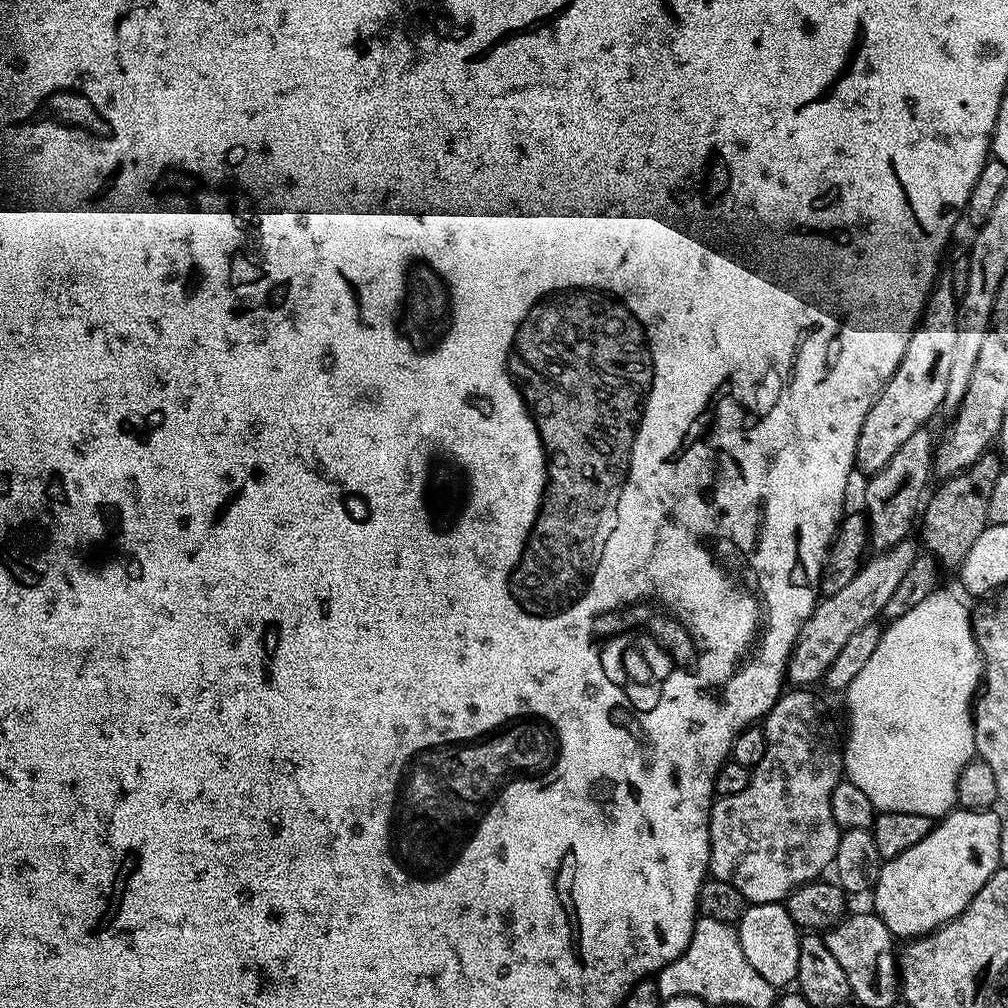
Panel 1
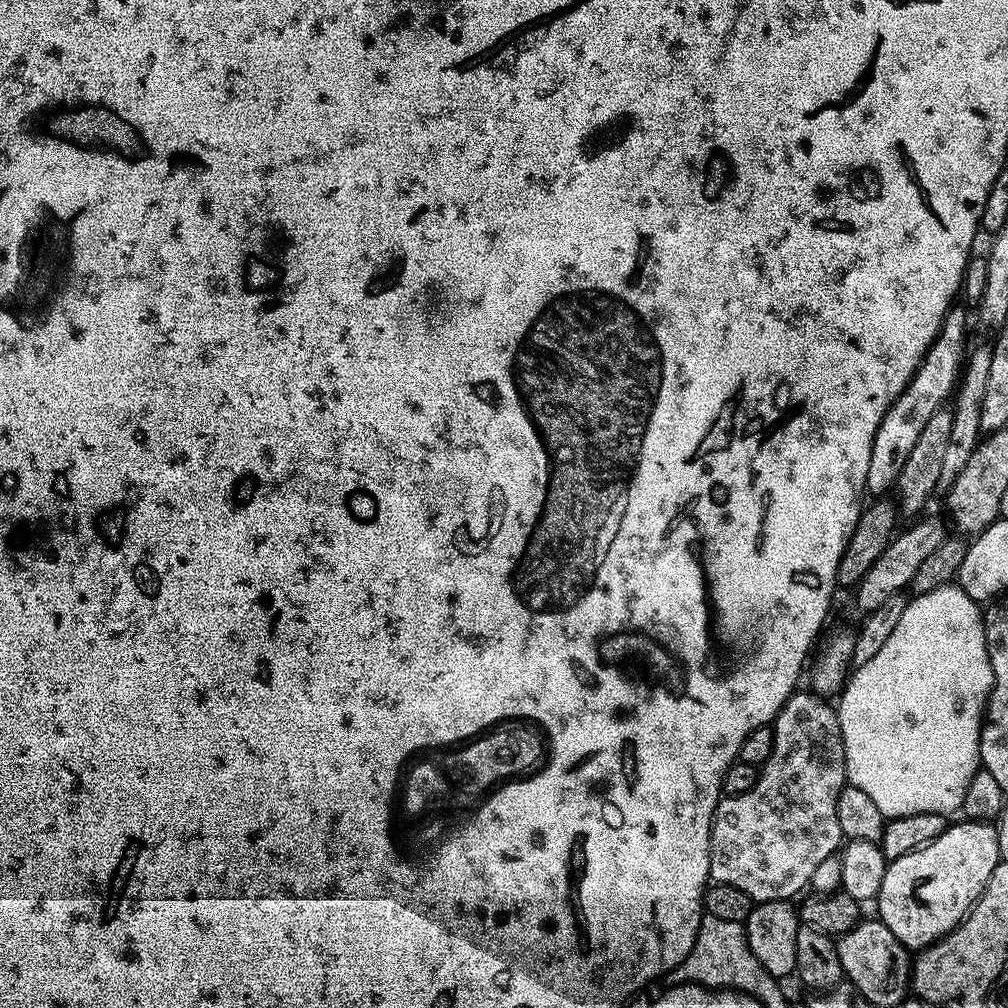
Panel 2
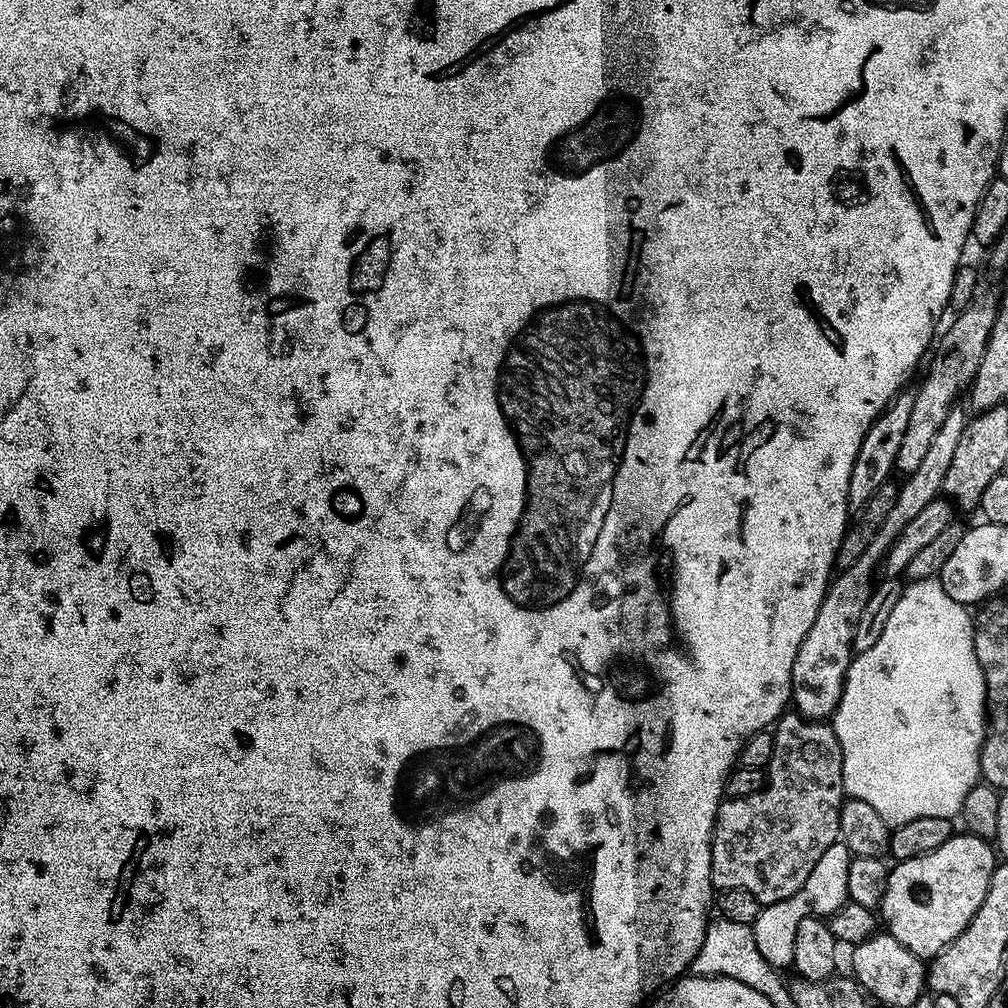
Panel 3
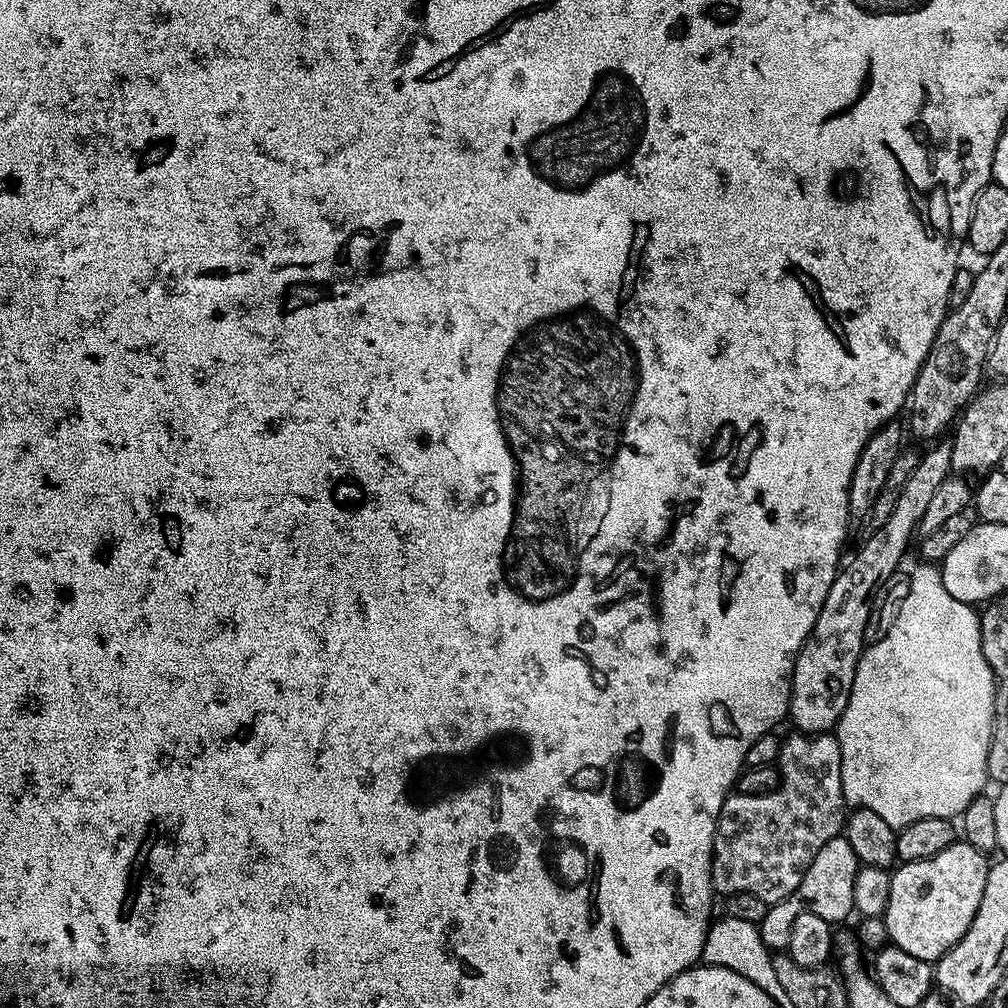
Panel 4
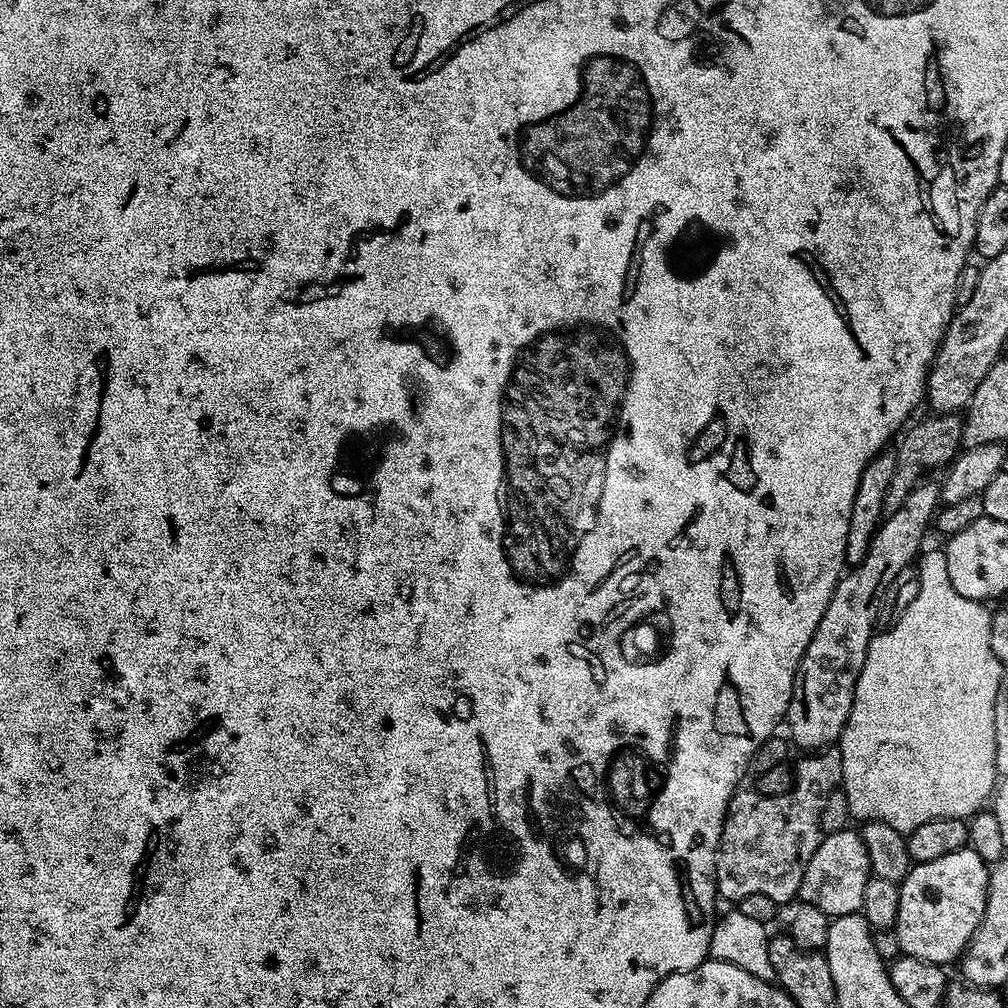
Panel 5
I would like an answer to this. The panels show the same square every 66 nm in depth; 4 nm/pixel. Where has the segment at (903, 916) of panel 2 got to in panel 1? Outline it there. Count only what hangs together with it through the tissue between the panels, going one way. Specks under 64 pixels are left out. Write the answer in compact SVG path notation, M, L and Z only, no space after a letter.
M953 810L943 817L933 828L930 834L926 834L926 838L922 838L922 842L918 842L918 846L910 846L910 850L906 850L902 854L898 854L898 858L893 860L885 860L880 865L880 871L876 875L876 882L870 892L872 897L871 907L876 915L882 918L882 922L890 929L893 937L915 938L918 936L926 936L930 932L936 931L942 925L950 923L956 916L966 910L966 906L974 898L974 894L978 894L978 890L982 890L982 886L986 886L986 882L995 874L997 868L1001 867L1000 851L998 850L998 842L1000 841L1000 816L992 810L981 810L978 812L969 812L967 810Z

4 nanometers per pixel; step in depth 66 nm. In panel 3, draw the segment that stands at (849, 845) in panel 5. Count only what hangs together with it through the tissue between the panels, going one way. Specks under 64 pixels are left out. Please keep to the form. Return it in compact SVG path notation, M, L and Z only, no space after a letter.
M843 841L833 843L810 872L810 877L803 883L798 894L782 902L767 904L761 907L759 916L753 924L755 941L758 950L777 970L791 967L794 958L795 935L798 934L799 923L808 916L828 918L849 901L848 872L853 856Z

